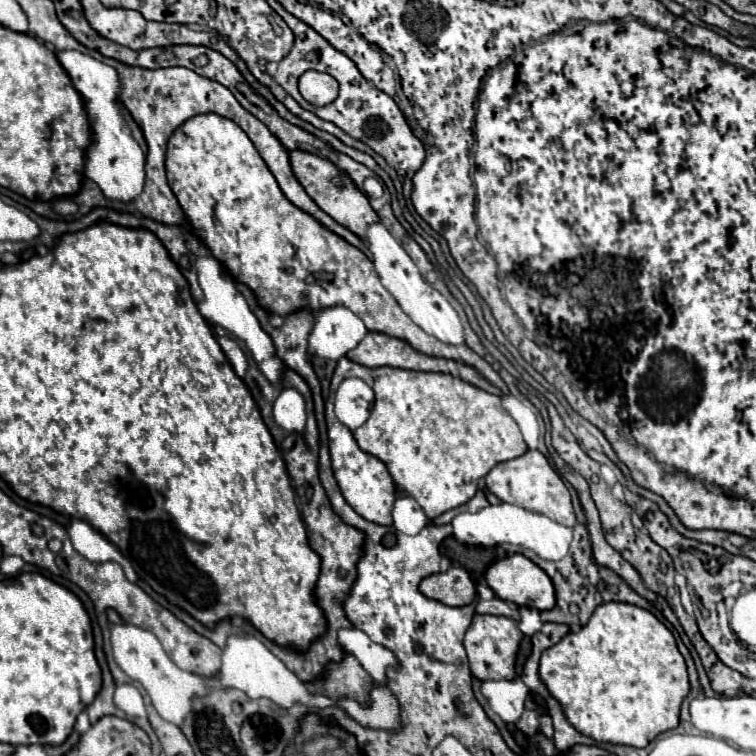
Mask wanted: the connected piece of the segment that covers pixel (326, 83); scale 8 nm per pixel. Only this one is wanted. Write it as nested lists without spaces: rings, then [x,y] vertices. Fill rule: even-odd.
[[[305,72],[299,80],[301,96],[313,106],[331,104],[337,98],[337,90],[339,90],[339,84],[335,78],[329,78],[329,74]]]

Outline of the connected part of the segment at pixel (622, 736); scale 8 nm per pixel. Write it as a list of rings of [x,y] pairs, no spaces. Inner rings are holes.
[[[601,604],[579,632],[569,632],[541,656],[539,674],[549,692],[561,702],[567,720],[595,742],[645,748],[657,734],[677,728],[679,708],[689,694],[687,668],[671,630],[649,610],[633,604]]]

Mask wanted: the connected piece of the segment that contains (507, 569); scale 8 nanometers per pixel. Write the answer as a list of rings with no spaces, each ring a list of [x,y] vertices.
[[[513,554],[513,556],[493,562],[485,572],[485,580],[493,588],[495,596],[499,596],[505,602],[527,606],[527,608],[537,608],[537,610],[549,610],[555,606],[555,590],[553,590],[551,578],[523,554]]]

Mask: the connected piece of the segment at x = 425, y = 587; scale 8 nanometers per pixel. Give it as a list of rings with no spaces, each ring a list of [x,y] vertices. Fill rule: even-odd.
[[[451,566],[447,572],[427,576],[419,584],[419,590],[423,596],[447,606],[465,606],[475,600],[475,584],[461,566]]]

